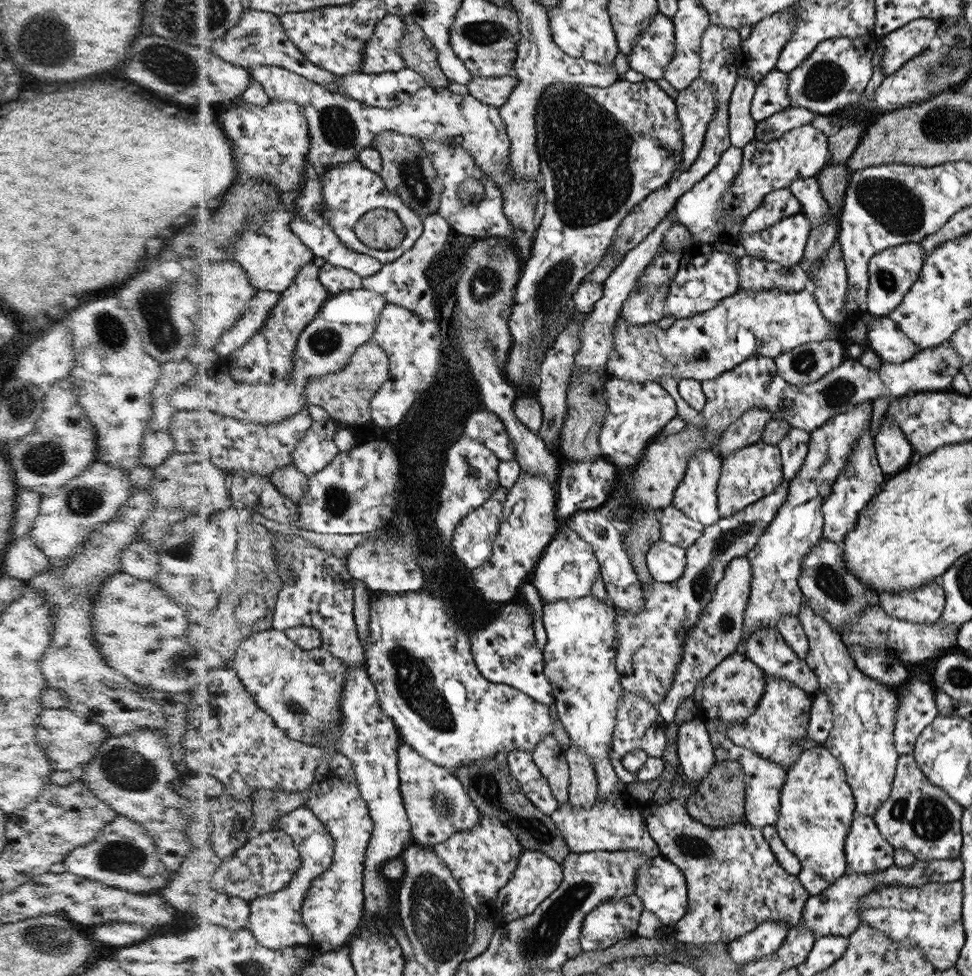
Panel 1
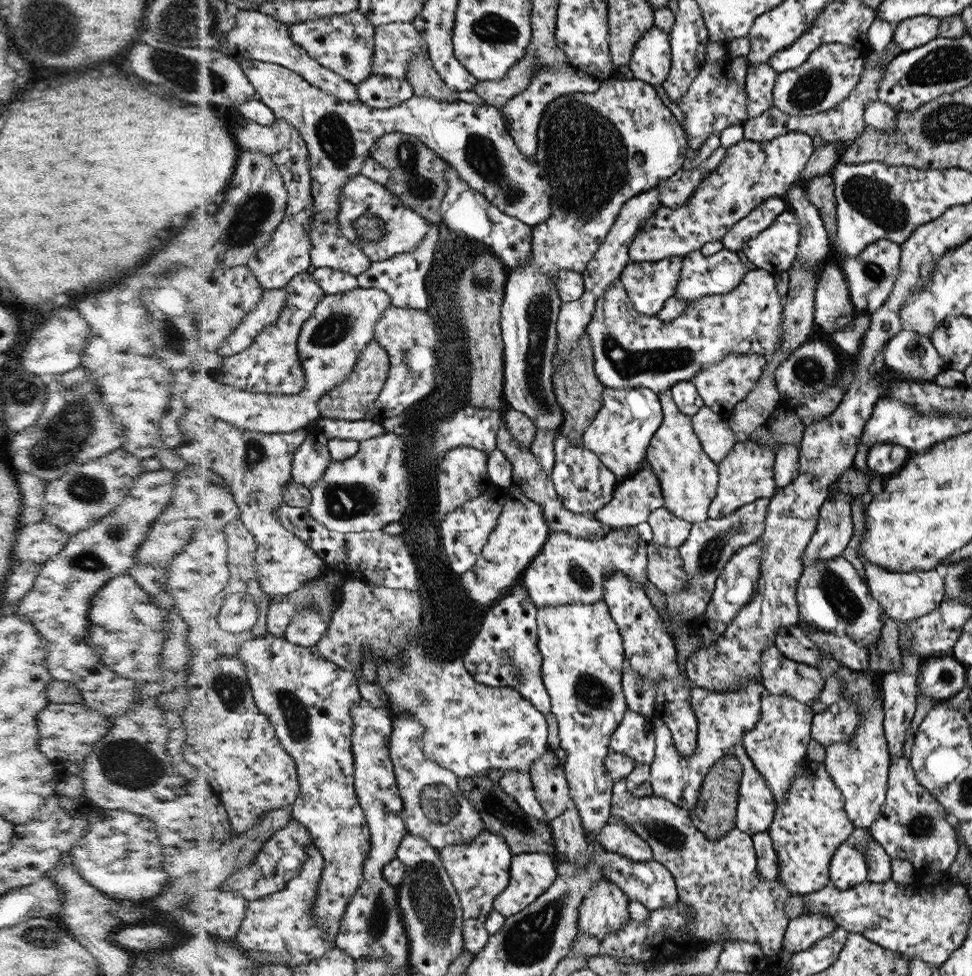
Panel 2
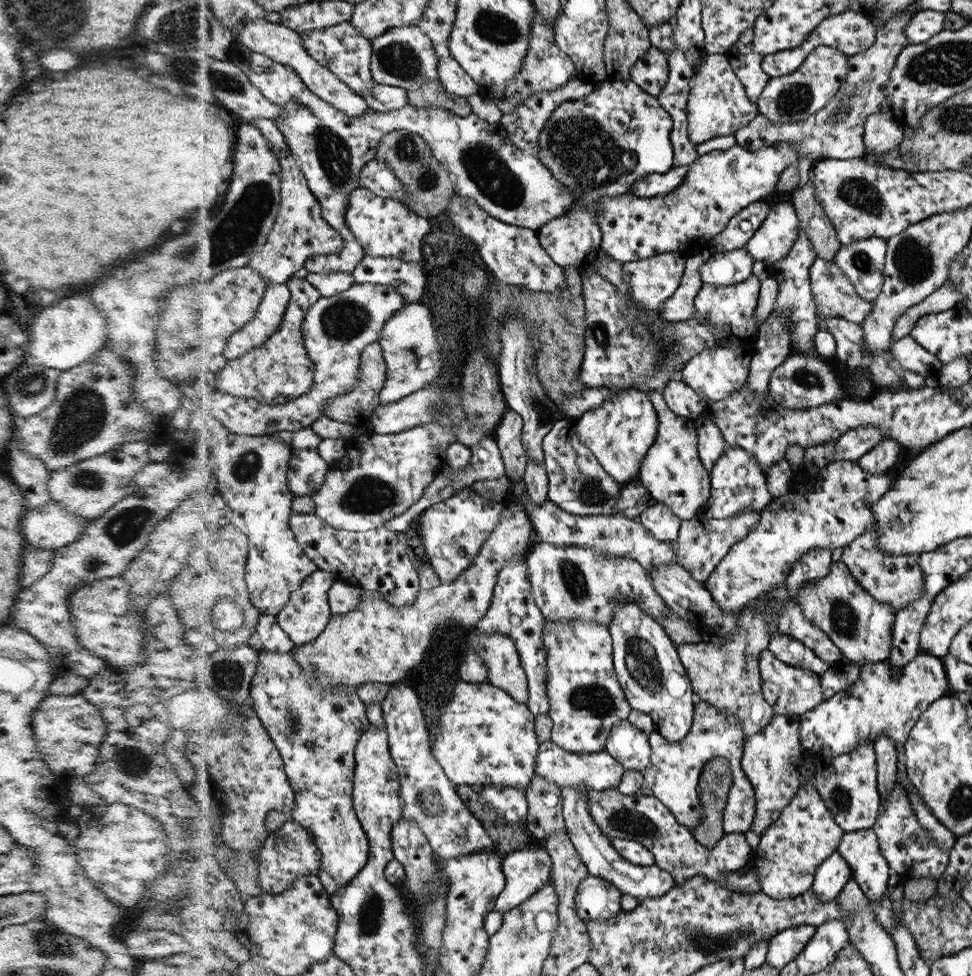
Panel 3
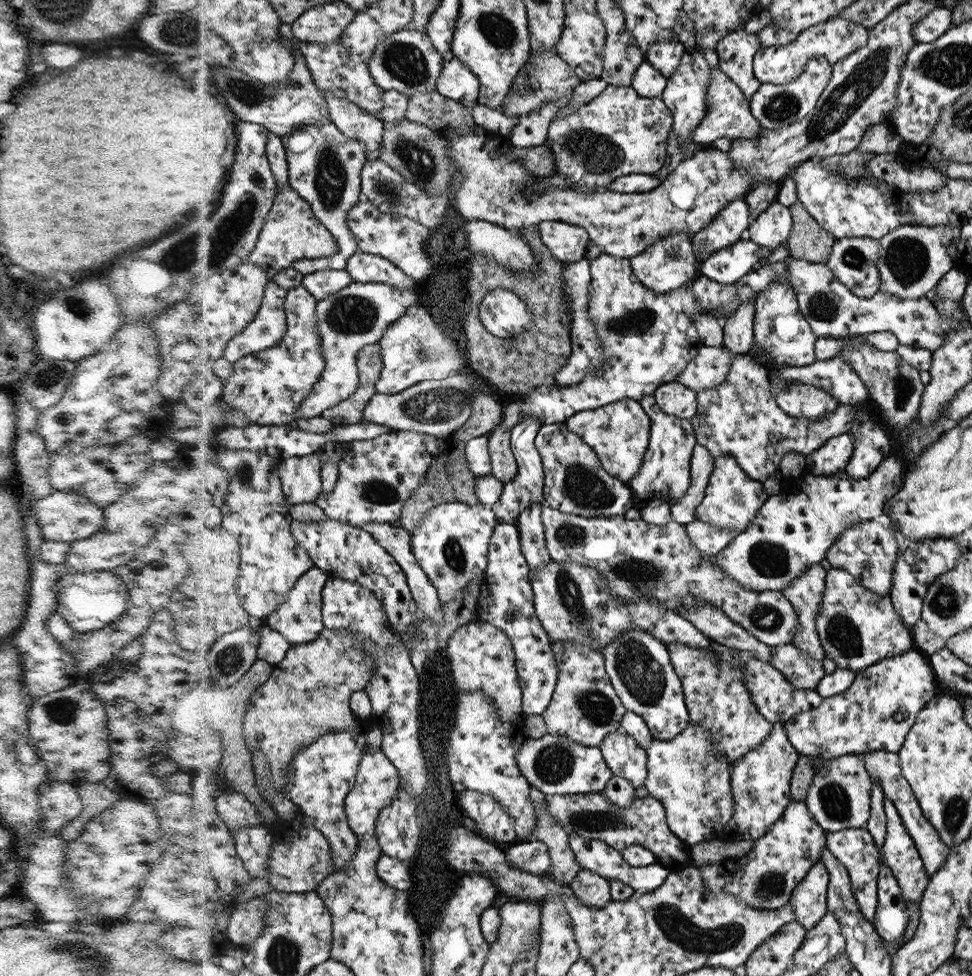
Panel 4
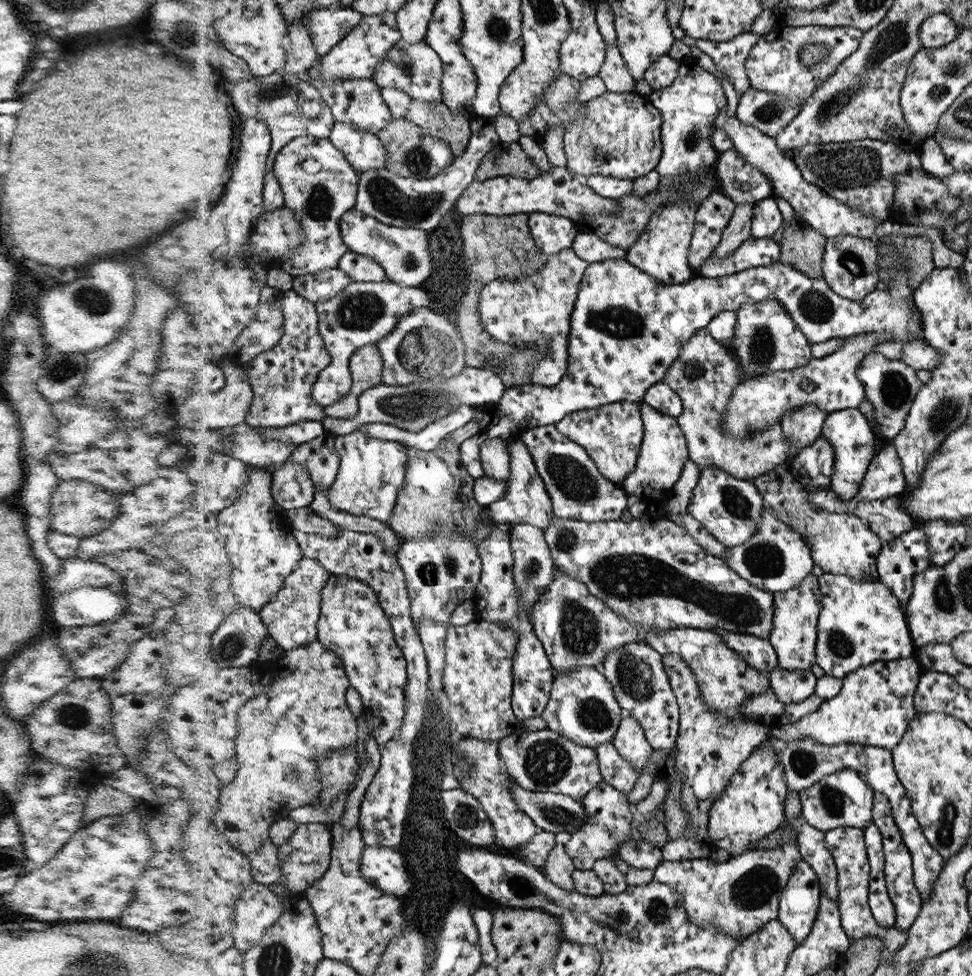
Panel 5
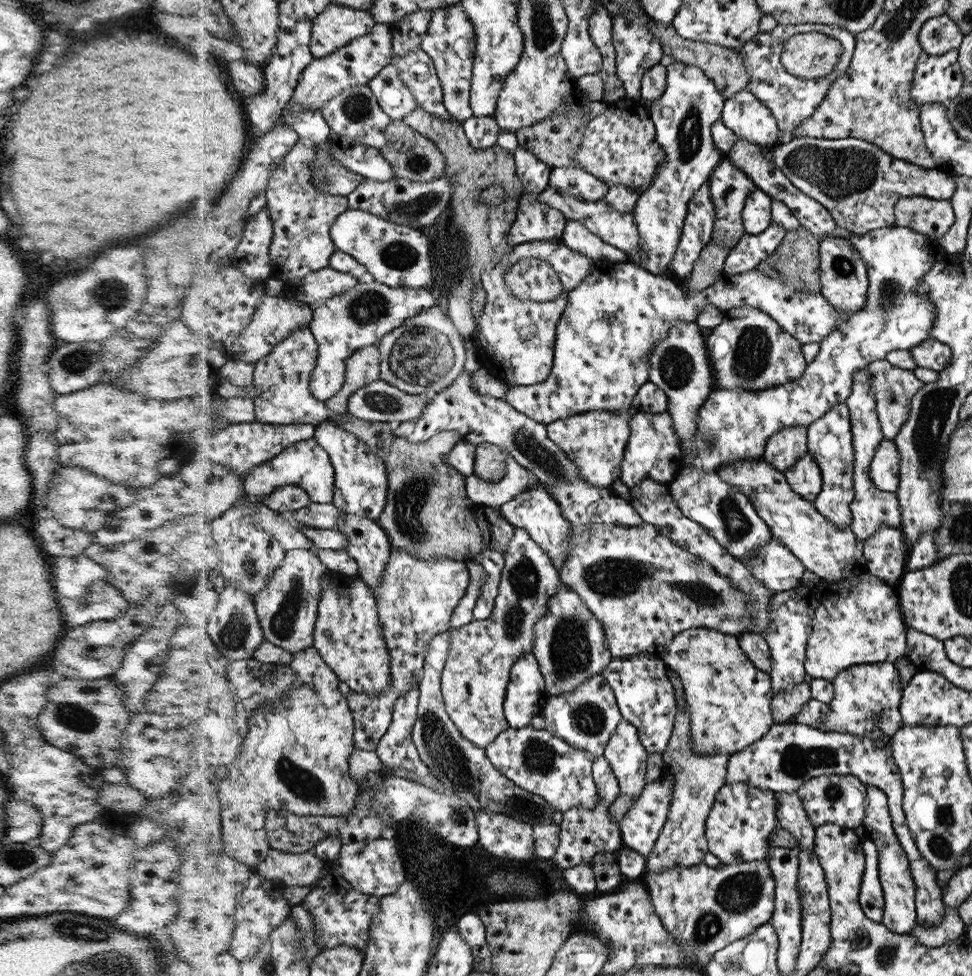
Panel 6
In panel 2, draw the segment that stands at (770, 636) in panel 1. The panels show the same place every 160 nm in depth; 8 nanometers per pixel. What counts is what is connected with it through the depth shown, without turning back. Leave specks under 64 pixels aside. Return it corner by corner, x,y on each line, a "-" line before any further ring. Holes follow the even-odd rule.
773,644
761,656
761,682
769,694
784,694
813,706
825,687
825,678
816,667
786,658

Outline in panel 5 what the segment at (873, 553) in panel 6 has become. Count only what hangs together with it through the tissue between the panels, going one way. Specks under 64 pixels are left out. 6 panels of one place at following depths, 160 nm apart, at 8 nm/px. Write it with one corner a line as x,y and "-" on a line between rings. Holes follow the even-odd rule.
912,529
882,543
877,556
878,581
887,585
894,592
897,599
901,601
901,604
905,606
912,596
914,576
920,574
920,572
926,572
932,564
933,562
929,559
925,529

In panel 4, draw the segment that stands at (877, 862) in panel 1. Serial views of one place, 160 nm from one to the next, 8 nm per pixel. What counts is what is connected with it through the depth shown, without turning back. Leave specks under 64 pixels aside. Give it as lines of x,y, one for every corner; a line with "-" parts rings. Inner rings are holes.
824,862
810,868
792,894
790,907
797,914
796,923
809,929
816,926
827,914
829,869

